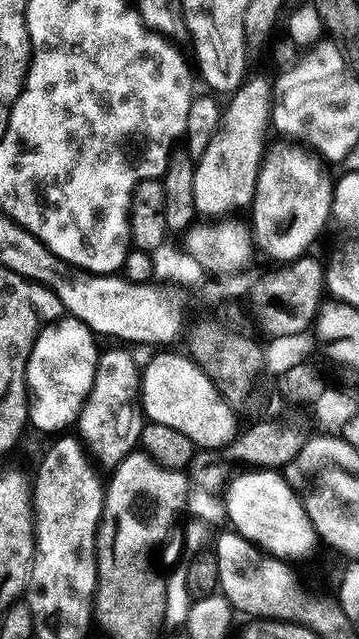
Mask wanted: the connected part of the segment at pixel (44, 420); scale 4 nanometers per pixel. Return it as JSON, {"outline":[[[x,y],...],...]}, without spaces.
{"outline":[[[63,316],[45,324],[39,330],[34,338],[25,371],[28,419],[32,425],[34,423],[44,431],[56,431],[65,425],[71,426],[77,420],[95,377],[95,367],[100,354],[100,347],[97,347],[96,342],[97,338],[91,328],[74,316]]]}

